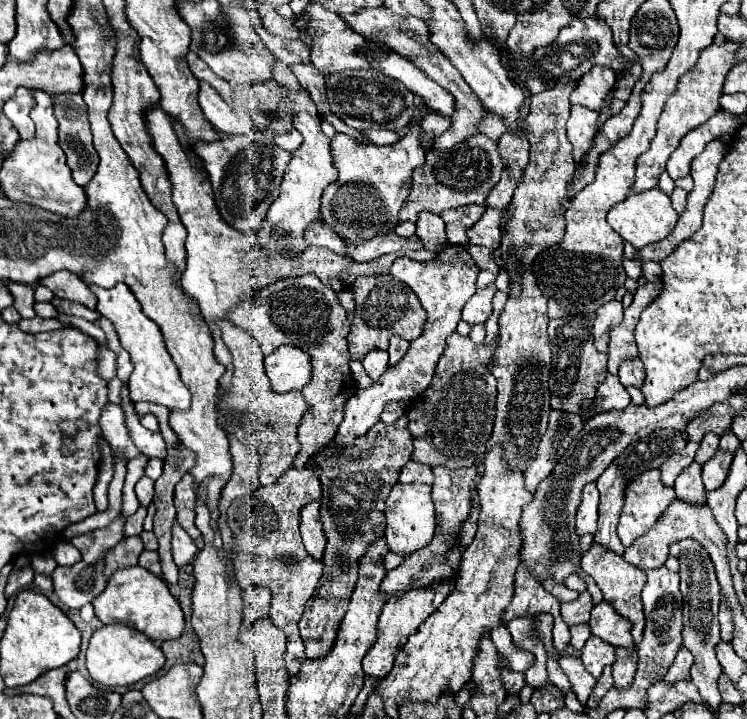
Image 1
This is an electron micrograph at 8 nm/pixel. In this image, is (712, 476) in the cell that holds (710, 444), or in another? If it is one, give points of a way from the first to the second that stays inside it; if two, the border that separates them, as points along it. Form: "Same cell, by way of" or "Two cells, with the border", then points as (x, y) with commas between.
Two cells, with the border (702, 466), (705, 465), (707, 461), (710, 461), (711, 457), (714, 457), (715, 453), (717, 453), (717, 451), (720, 448)

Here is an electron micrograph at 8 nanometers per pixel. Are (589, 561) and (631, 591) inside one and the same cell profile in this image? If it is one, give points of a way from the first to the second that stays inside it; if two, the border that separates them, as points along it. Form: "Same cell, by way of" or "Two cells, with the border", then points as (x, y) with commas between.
Same cell, by way of (603, 574)

